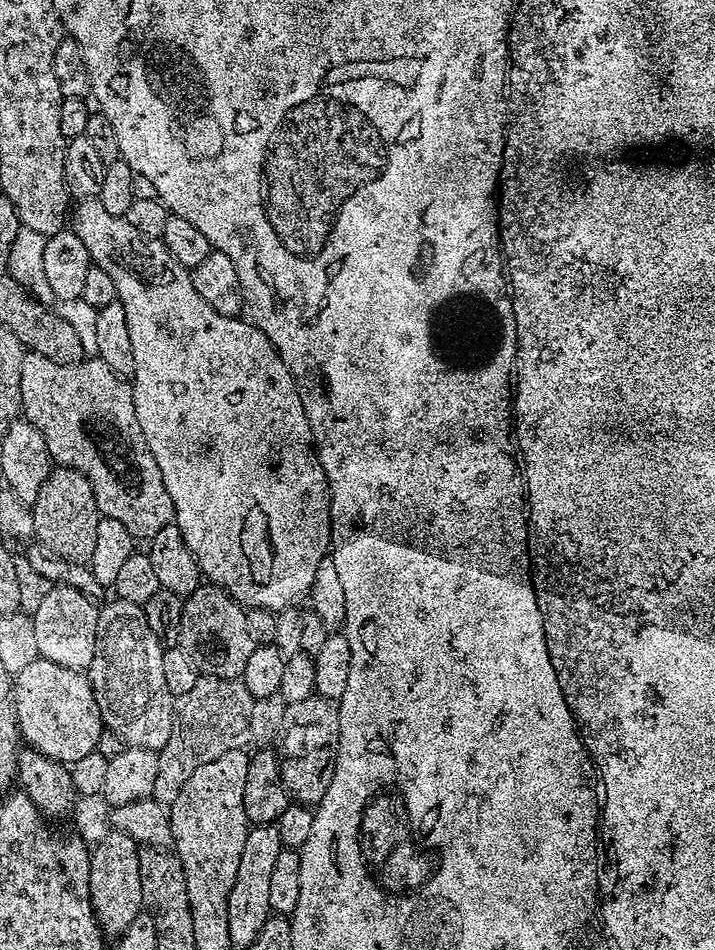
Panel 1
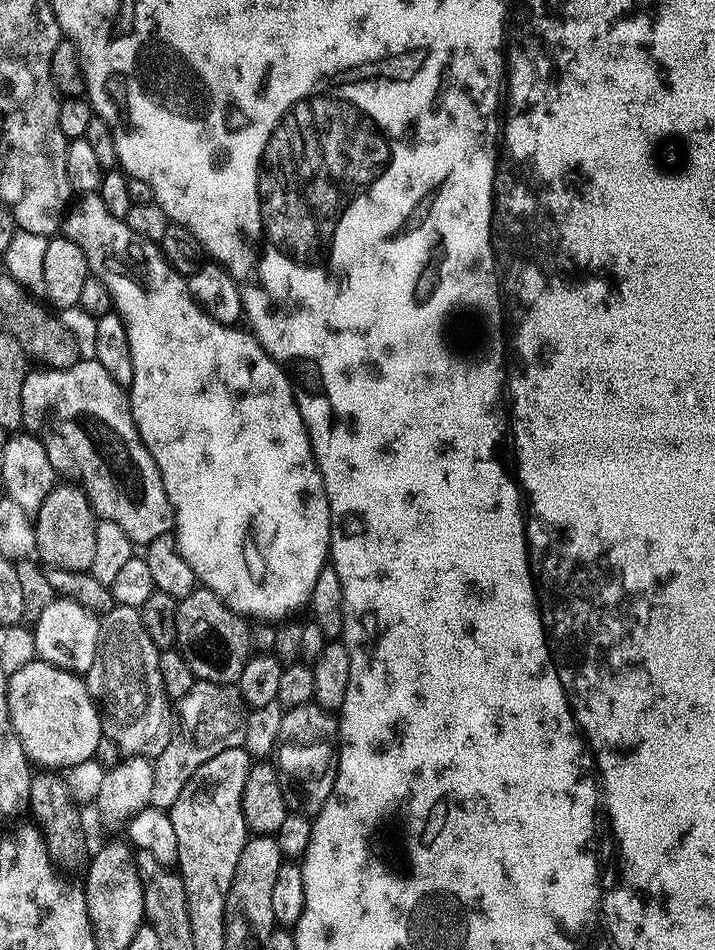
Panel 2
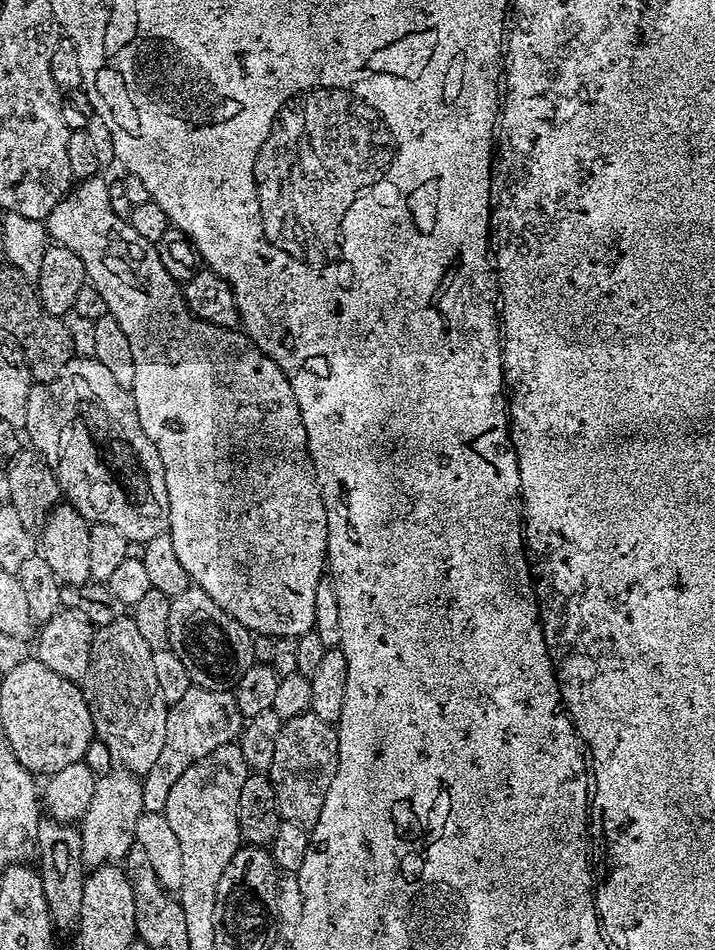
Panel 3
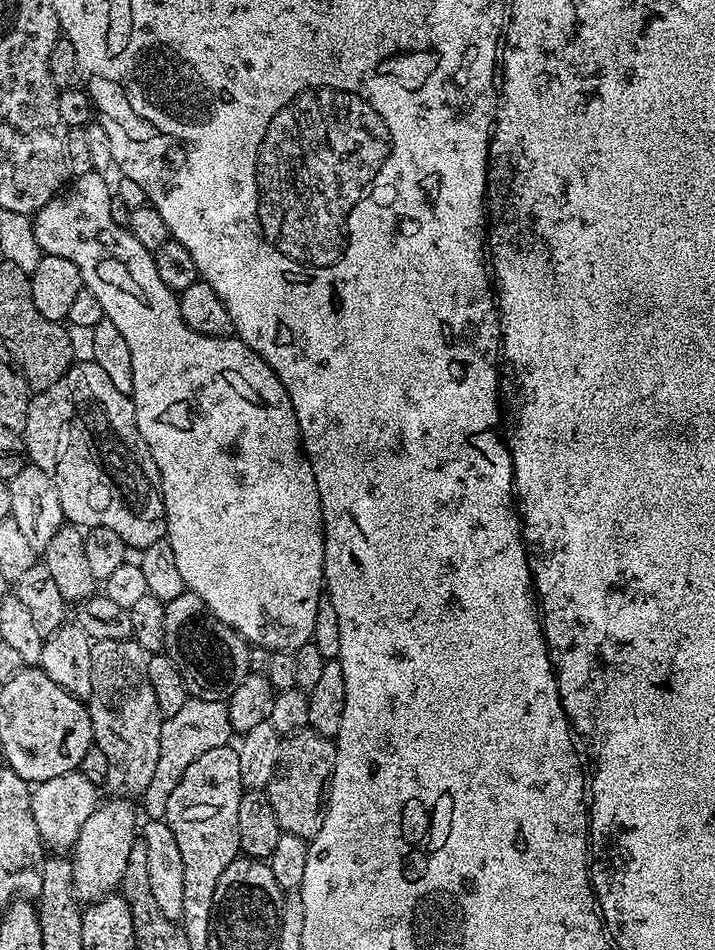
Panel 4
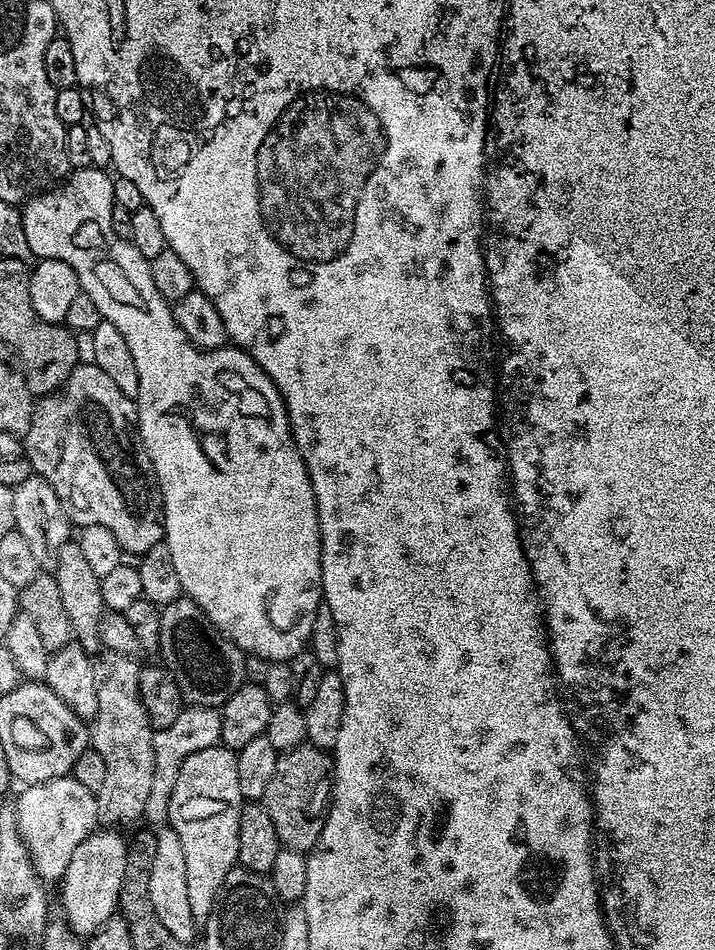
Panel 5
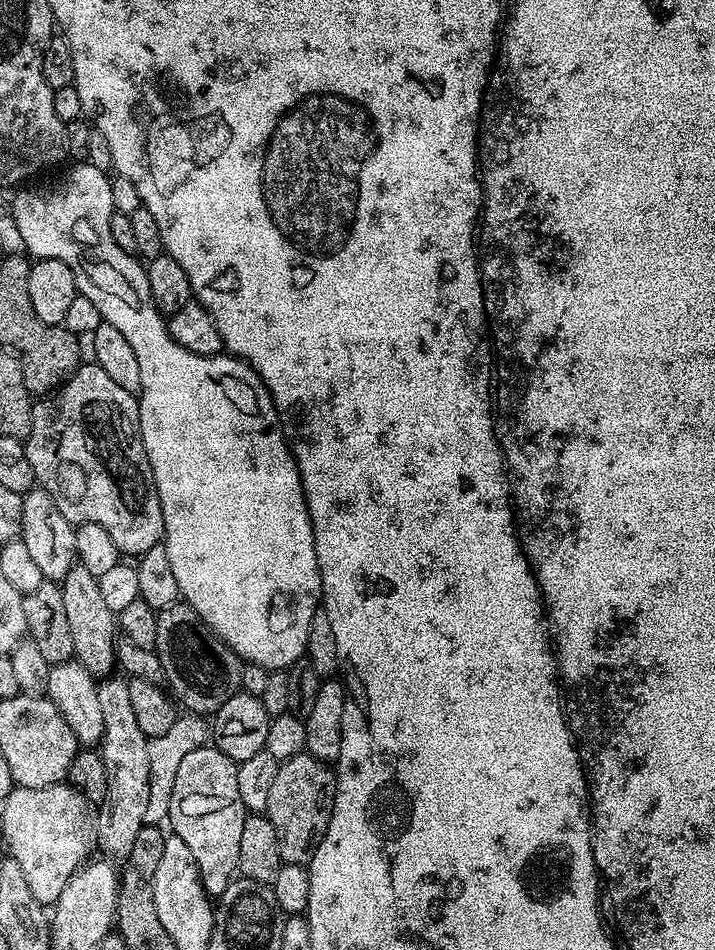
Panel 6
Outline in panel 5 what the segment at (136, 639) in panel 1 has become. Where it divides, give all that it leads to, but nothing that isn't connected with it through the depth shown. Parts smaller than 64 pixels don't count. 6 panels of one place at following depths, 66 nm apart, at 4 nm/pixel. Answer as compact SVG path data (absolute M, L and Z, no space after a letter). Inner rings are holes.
M107 650L99 653L98 659L94 663L94 683L96 689L98 689L98 710L96 711L96 717L90 722L90 747L98 752L102 756L104 762L106 762L106 780L102 784L100 792L96 793L96 801L98 802L98 810L106 821L109 820L109 825L120 826L116 824L128 824L131 820L140 820L143 817L146 810L146 797L150 795L150 785L154 779L154 746L152 745L152 737L154 735L154 729L150 718L146 714L146 706L142 706L142 698L140 697L140 691L138 690L138 674L141 670L139 663L133 657L126 654L118 654L117 652L109 652Z

